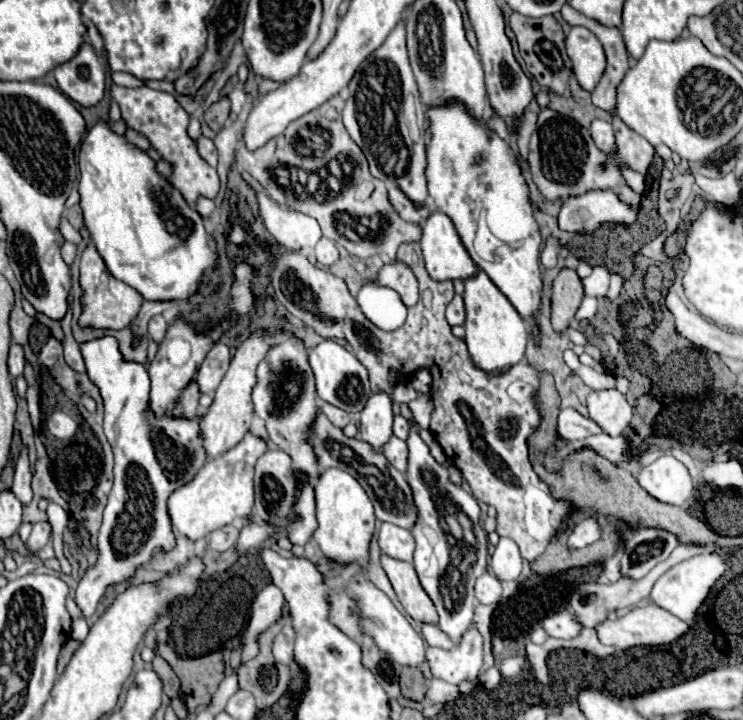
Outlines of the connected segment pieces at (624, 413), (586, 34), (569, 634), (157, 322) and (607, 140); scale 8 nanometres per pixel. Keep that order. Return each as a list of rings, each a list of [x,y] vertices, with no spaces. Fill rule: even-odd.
[[[618,390],[590,392],[586,406],[588,406],[590,418],[608,436],[622,434],[626,424],[632,420],[632,406],[626,402],[624,394],[620,394]]]
[[[574,26],[566,36],[566,52],[572,60],[572,70],[580,88],[592,92],[606,68],[606,56],[600,40],[588,28]]]
[[[558,612],[558,614],[550,614],[542,620],[542,628],[546,630],[548,636],[552,638],[574,638],[578,636],[578,632],[582,630],[582,626],[566,612]]]
[[[154,316],[150,322],[148,322],[148,336],[150,338],[154,338],[156,342],[160,342],[162,338],[164,338],[164,334],[166,334],[166,328],[168,328],[168,324],[166,324],[166,320],[164,320],[164,316]]]
[[[594,120],[590,126],[590,134],[596,142],[596,146],[604,154],[616,154],[616,140],[614,140],[614,128],[610,122],[604,120]]]

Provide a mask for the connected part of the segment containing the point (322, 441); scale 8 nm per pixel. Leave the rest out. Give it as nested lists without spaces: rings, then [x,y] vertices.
[[[322,412],[316,414],[312,426],[310,426],[310,438],[308,444],[314,448],[314,454],[318,458],[320,468],[342,468],[350,472],[366,490],[374,504],[376,518],[382,522],[390,522],[402,528],[410,528],[416,520],[414,512],[414,500],[410,496],[410,486],[406,484],[406,478],[402,472],[398,472],[382,452],[376,452],[368,442],[358,440],[358,438],[348,438],[344,436],[342,428],[334,426]]]

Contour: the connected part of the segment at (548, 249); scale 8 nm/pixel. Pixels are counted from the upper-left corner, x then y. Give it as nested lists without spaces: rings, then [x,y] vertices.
[[[550,238],[550,240],[546,242],[546,246],[544,246],[544,250],[542,250],[542,256],[540,256],[540,262],[542,262],[542,266],[544,266],[546,270],[550,270],[550,268],[556,266],[556,256],[558,256],[558,252],[560,252],[560,246],[556,244],[554,238]]]

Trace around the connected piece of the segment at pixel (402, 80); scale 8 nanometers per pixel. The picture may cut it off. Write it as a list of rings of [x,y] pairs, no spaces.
[[[400,22],[386,38],[386,42],[360,64],[348,90],[350,96],[346,100],[342,120],[350,138],[360,146],[362,154],[366,156],[370,174],[374,178],[394,178],[398,188],[414,206],[424,206],[424,202],[428,200],[424,178],[426,136],[422,132],[424,102],[420,98],[408,62],[404,22]]]

